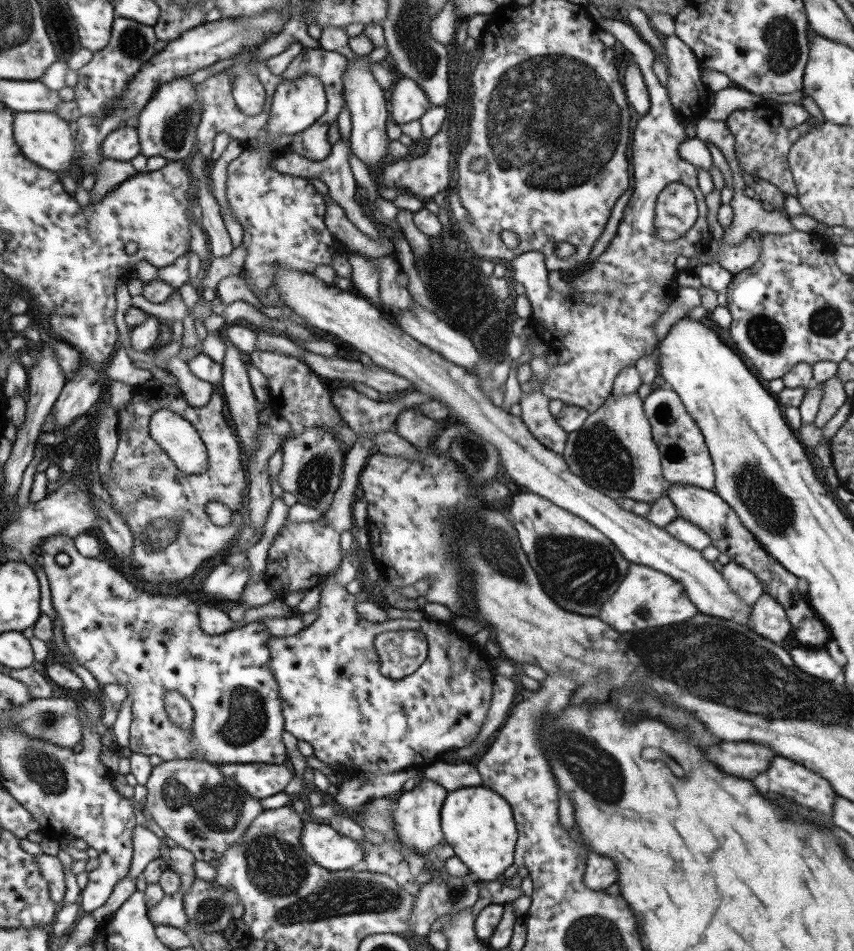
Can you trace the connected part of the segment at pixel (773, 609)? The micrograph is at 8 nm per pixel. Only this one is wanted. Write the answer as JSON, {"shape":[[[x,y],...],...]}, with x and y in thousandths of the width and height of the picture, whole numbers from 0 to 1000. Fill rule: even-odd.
{"shape":[[[895,624],[878,638],[877,652],[872,658],[909,677],[919,673],[927,662],[917,638]]]}

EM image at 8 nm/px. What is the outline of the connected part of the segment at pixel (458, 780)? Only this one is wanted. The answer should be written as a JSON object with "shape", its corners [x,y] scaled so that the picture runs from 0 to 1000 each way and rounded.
{"shape":[[[512,801],[492,807],[493,814],[500,820],[507,820],[519,826],[522,832],[535,831],[540,828],[561,826],[563,824],[563,816],[559,814],[557,807],[549,804],[549,802],[530,802]]]}

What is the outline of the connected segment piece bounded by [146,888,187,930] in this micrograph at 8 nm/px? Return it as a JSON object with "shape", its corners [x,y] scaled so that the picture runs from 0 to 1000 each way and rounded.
{"shape":[[[210,934],[203,940],[191,941],[186,950],[174,954],[171,961],[179,972],[198,973],[212,978],[219,973]]]}

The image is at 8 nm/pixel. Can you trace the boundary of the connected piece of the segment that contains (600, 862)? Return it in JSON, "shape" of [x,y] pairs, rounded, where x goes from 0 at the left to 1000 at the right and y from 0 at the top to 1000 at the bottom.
{"shape":[[[689,896],[686,901],[681,925],[685,933],[704,937],[722,925],[722,915],[720,915],[718,904],[694,896]]]}

